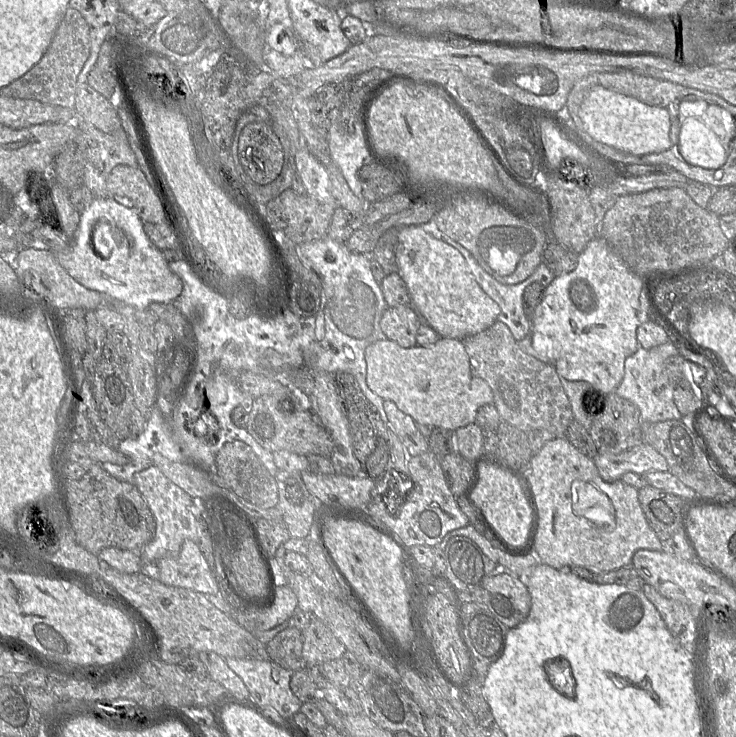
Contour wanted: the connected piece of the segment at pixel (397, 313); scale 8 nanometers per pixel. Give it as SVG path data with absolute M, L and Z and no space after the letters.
M412 305L387 307L382 314L380 328L386 339L403 348L417 345L416 334L422 319Z

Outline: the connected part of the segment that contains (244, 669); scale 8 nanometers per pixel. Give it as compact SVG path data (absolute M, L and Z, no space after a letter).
M226 658L228 667L241 679L255 704L284 719L300 711L302 702L290 688L292 672L270 659Z

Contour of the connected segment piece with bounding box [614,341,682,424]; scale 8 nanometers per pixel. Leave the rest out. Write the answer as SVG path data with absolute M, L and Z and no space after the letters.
M668 341L648 350L639 346L637 351L625 360L624 377L614 392L638 407L644 424L682 419L682 415L673 400L671 384L668 383L667 377L663 375L663 364L665 361L678 354L679 351L676 345Z

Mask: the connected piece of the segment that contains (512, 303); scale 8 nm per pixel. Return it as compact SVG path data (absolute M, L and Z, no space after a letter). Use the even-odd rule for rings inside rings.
M441 232L441 240L457 249L465 258L466 263L483 291L501 308L498 320L508 326L514 339L518 342L531 331L531 320L523 309L523 294L526 280L514 285L499 282L487 272L474 256L458 242Z

